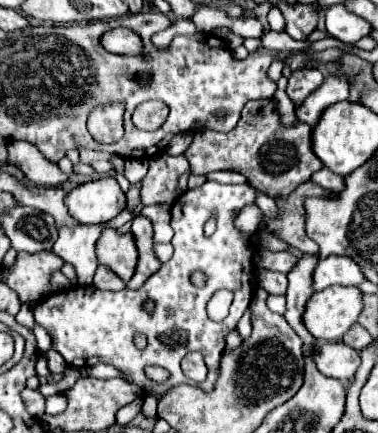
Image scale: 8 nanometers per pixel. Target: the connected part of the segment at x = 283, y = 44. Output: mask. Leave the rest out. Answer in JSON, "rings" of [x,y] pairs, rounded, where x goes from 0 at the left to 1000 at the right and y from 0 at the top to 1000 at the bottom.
{"rings":[[[709,72],[698,88],[690,90],[693,104],[704,111],[754,118],[799,118],[823,109],[825,99],[799,92],[783,95],[772,90],[754,72],[730,76],[728,72]]]}

